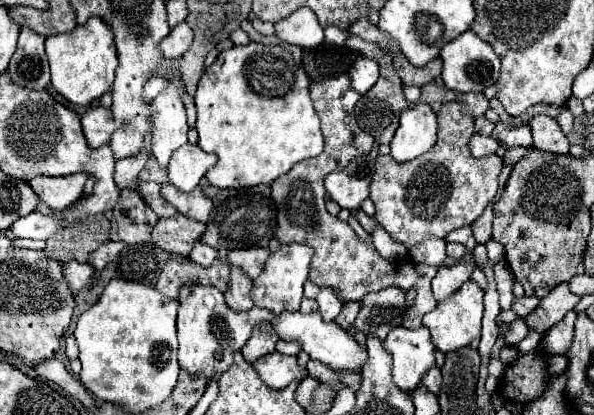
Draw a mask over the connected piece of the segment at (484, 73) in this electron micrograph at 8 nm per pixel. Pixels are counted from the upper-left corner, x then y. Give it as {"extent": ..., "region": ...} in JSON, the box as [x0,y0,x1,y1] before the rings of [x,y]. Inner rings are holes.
{"extent":[441,30,499,94],"region":[[[467,30],[465,34],[447,42],[441,48],[441,60],[443,60],[441,78],[449,90],[463,92],[463,94],[483,92],[487,86],[497,82],[499,58],[497,58],[497,54],[493,54],[493,48],[487,42],[483,42],[481,38],[477,38],[477,34],[473,34],[471,30]]]}

